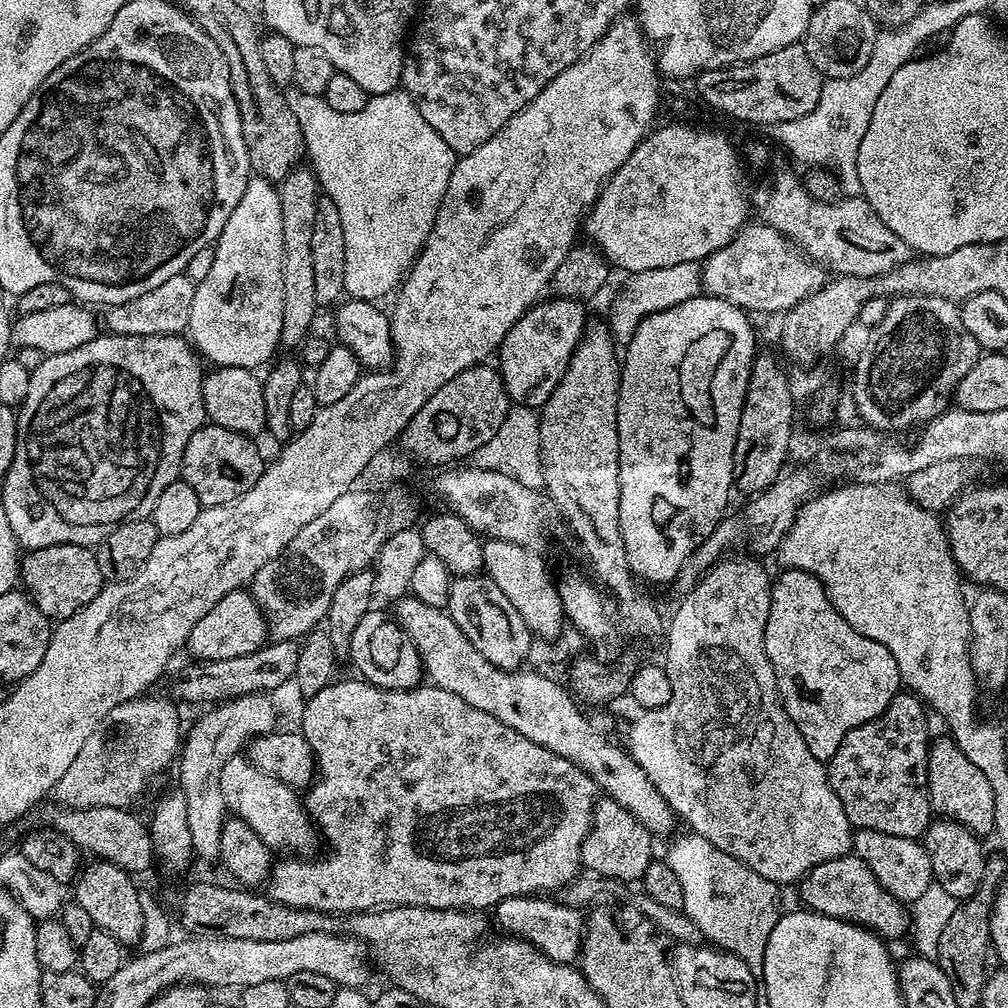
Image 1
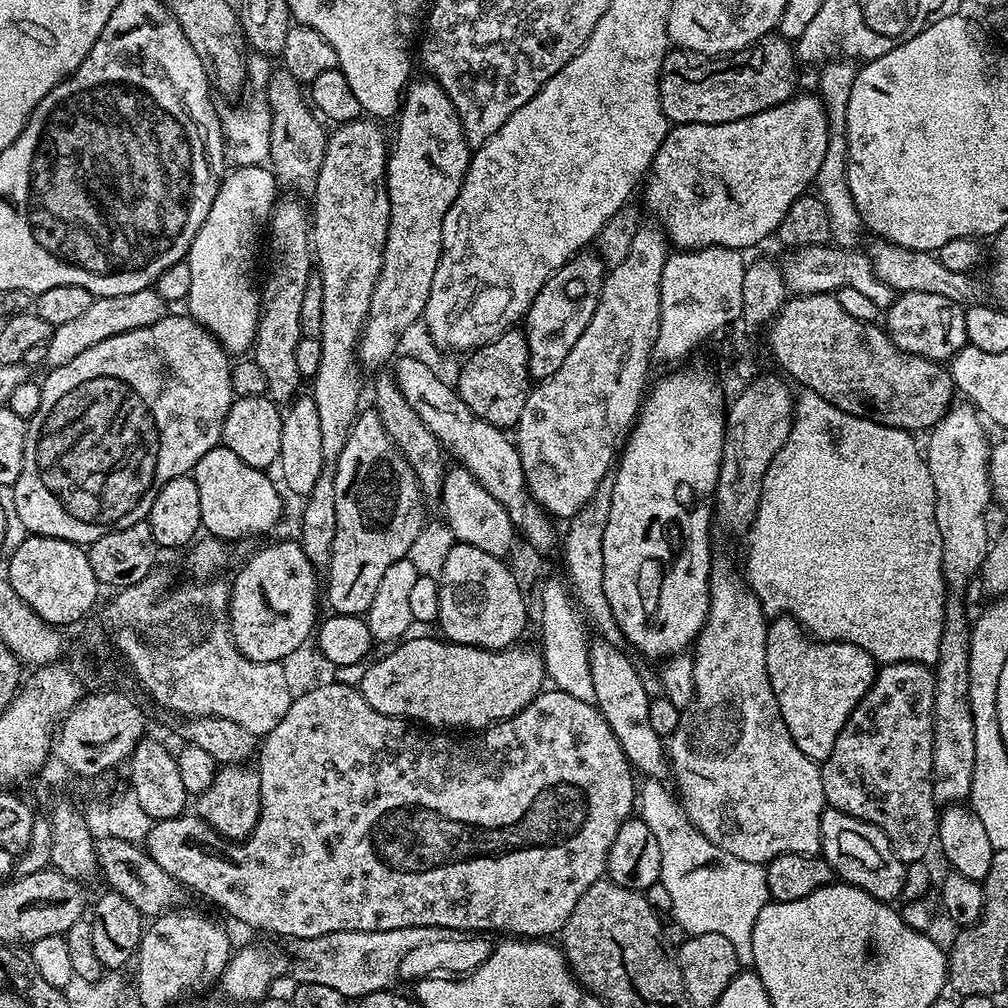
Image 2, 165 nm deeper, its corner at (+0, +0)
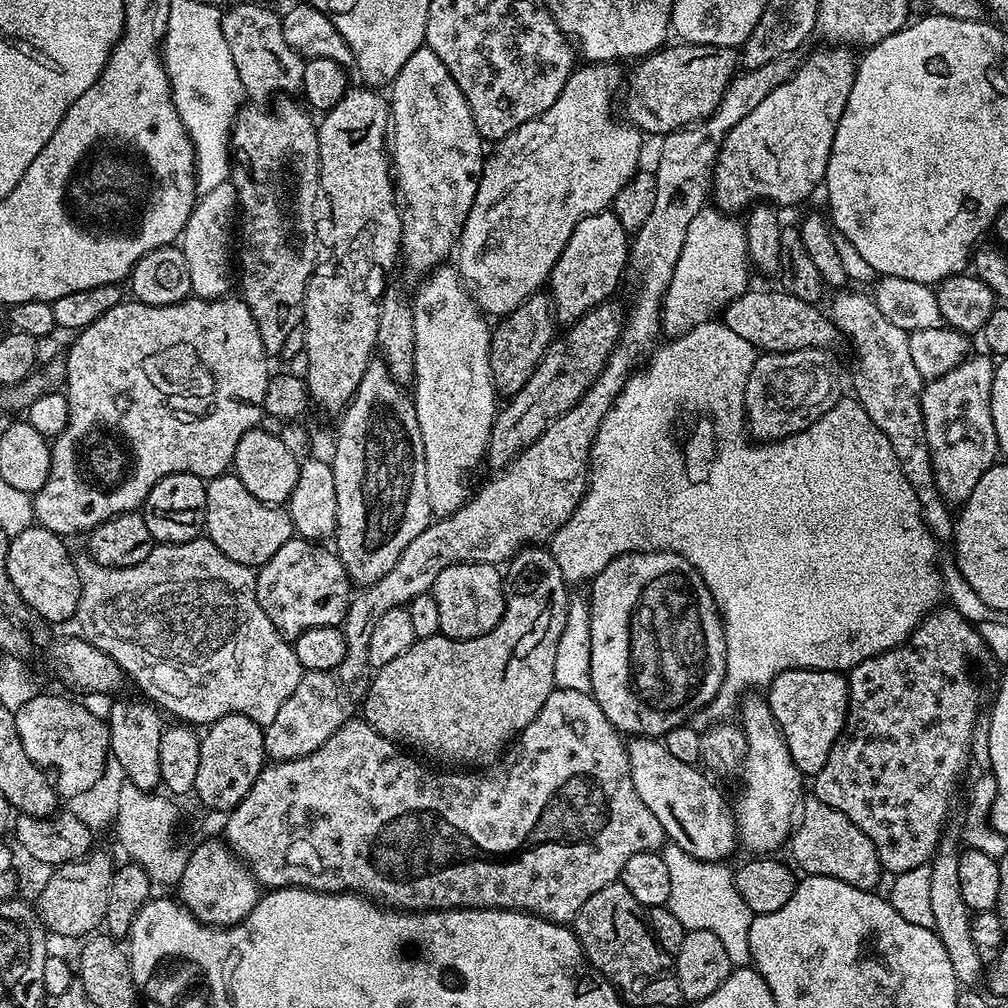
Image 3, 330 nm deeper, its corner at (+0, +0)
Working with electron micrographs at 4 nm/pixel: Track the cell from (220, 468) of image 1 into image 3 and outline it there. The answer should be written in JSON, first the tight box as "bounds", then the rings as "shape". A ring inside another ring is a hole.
{"bounds":[204,474,294,570],"shape":[[[225,474],[211,477],[207,481],[207,486],[204,532],[207,539],[212,540],[214,546],[222,550],[222,554],[226,554],[226,558],[234,558],[234,562],[242,562],[248,568],[256,570],[267,560],[274,558],[274,554],[278,554],[278,550],[282,550],[282,546],[286,546],[288,540],[293,539],[294,529],[287,507],[264,504],[258,498],[254,498],[254,494],[250,494],[250,490],[242,486],[242,482],[236,475]]]}

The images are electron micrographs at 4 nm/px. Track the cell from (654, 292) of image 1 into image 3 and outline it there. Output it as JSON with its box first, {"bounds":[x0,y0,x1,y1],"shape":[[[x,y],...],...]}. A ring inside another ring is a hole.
{"bounds":[662,206,750,338],"shape":[[[705,206],[686,229],[686,242],[682,242],[682,254],[674,266],[674,278],[664,295],[662,332],[675,338],[686,334],[694,326],[707,324],[719,317],[724,307],[743,292],[749,291],[748,272],[750,261],[744,224],[735,215],[721,212],[715,206]]]}

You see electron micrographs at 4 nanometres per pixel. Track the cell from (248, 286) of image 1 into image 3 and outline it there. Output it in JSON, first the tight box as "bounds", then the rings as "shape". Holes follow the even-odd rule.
{"bounds":[182,182,238,300],"shape":[[[225,182],[223,184],[219,184],[218,186],[214,186],[214,190],[210,190],[209,192],[203,193],[197,199],[196,205],[192,208],[192,213],[190,214],[190,218],[186,222],[186,226],[184,227],[182,233],[182,249],[186,258],[187,269],[190,272],[190,286],[192,287],[191,295],[193,297],[199,298],[201,300],[218,300],[229,295],[228,287],[233,287],[234,284],[234,217],[238,212],[238,201],[236,199],[236,187],[233,186],[231,182]]]}

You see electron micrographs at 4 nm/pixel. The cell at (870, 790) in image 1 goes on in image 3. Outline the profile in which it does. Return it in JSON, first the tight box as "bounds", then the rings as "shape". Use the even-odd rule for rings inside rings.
{"bounds":[811,606,989,874],"shape":[[[940,606],[921,620],[919,626],[912,631],[912,635],[899,648],[892,648],[888,652],[880,652],[876,656],[866,658],[847,673],[848,713],[842,730],[830,750],[830,758],[826,758],[826,766],[822,766],[822,770],[811,784],[816,791],[813,792],[815,799],[826,802],[826,806],[846,814],[846,818],[850,818],[850,822],[854,822],[854,826],[858,826],[858,830],[862,830],[862,834],[866,834],[866,838],[874,842],[874,850],[878,850],[880,867],[883,870],[899,874],[927,865],[936,855],[940,837],[946,831],[944,823],[948,820],[948,807],[952,804],[952,795],[956,792],[956,783],[959,782],[960,775],[968,768],[968,747],[972,744],[972,735],[976,732],[976,719],[980,716],[980,696],[976,693],[976,684],[972,681],[971,674],[968,673],[968,647],[977,647],[976,652],[980,656],[989,655],[987,646],[980,641],[977,625],[967,620],[956,608]]]}

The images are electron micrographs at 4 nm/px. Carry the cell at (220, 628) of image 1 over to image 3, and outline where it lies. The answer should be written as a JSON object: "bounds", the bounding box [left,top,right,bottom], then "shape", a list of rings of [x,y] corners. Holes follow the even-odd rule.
{"bounds":[256,538,354,638],"shape":[[[293,538],[274,554],[264,564],[260,565],[256,572],[256,593],[262,610],[266,610],[266,618],[274,622],[274,626],[286,638],[301,636],[306,630],[318,626],[330,626],[331,628],[343,625],[348,606],[352,603],[354,585],[348,579],[346,570],[342,566],[340,557],[328,546],[317,546],[313,541]]]}

